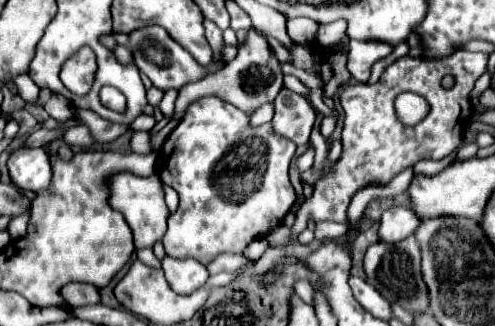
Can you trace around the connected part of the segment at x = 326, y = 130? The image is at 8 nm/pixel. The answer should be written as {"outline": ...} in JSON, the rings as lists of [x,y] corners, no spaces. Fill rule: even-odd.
{"outline":[[[325,114],[323,120],[321,120],[321,134],[325,136],[327,146],[331,146],[331,132],[333,132],[333,130],[335,130],[335,116]]]}

